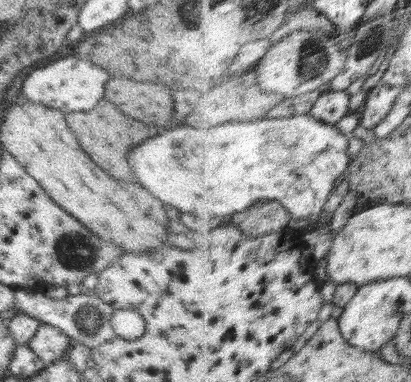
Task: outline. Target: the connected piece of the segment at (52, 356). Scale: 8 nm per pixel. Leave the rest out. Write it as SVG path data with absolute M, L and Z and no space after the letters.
M41 322L27 345L36 356L45 361L47 366L51 362L66 357L71 343L72 339L59 328Z

